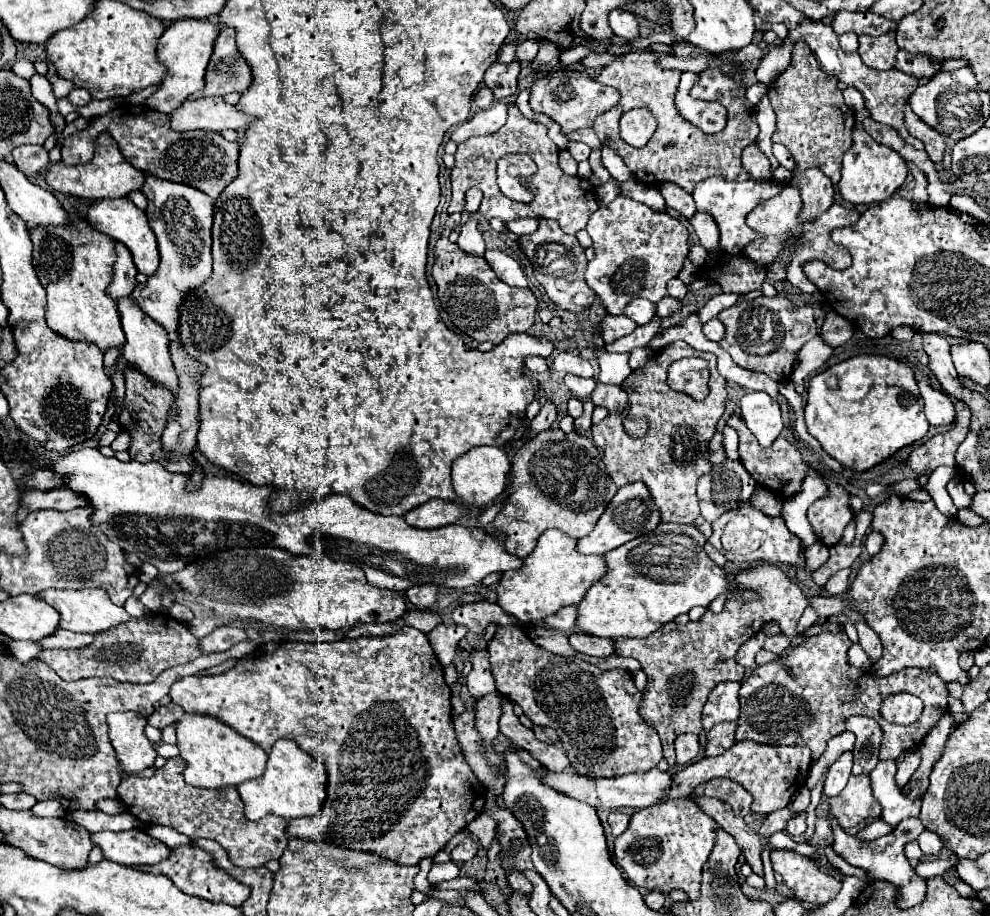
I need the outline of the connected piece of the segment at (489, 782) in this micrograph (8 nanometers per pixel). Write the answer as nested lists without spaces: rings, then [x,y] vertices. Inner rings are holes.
[[[463,712],[459,716],[453,716],[453,726],[455,726],[455,732],[457,732],[457,742],[461,746],[465,762],[471,766],[471,770],[479,778],[479,782],[483,786],[493,786],[493,792],[499,796],[501,790],[503,790],[503,782],[505,782],[505,778],[501,774],[503,768],[499,768],[499,776],[493,776],[487,760],[483,758],[481,738],[475,730],[475,714]]]

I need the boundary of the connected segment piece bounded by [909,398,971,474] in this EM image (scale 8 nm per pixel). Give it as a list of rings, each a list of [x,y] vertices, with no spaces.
[[[951,398],[951,402],[955,406],[953,428],[933,436],[931,440],[923,442],[919,448],[915,448],[909,454],[909,466],[913,468],[913,472],[917,472],[917,474],[927,472],[929,474],[941,464],[943,466],[955,466],[955,450],[967,436],[971,412],[963,402],[953,400],[953,398]]]

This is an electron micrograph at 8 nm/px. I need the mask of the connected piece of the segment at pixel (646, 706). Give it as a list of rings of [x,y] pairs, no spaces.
[[[763,564],[751,570],[741,570],[737,582],[743,588],[753,588],[759,592],[755,602],[743,602],[739,598],[729,598],[723,606],[723,612],[713,614],[705,612],[701,620],[687,624],[667,622],[661,630],[649,634],[647,638],[617,638],[615,648],[621,656],[631,656],[641,662],[643,672],[647,674],[647,690],[643,692],[641,716],[649,722],[663,744],[663,756],[673,766],[675,750],[673,740],[677,734],[693,732],[699,734],[701,728],[701,710],[711,694],[711,690],[725,680],[743,680],[745,668],[735,662],[739,646],[749,640],[755,630],[761,630],[767,620],[775,620],[781,626],[785,636],[797,636],[797,620],[807,608],[807,598],[797,584],[793,584],[787,574],[773,566]]]

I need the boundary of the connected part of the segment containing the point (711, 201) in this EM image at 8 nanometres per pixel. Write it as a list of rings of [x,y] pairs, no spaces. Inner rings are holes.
[[[707,178],[703,182],[697,184],[697,188],[693,190],[693,200],[697,204],[699,212],[707,212],[713,216],[713,220],[719,226],[721,232],[721,250],[729,256],[739,256],[745,246],[755,238],[755,232],[745,224],[747,214],[761,204],[763,200],[777,196],[785,186],[775,182],[775,180],[767,180],[767,182],[755,182],[755,180],[745,180],[745,182],[729,182],[723,178]]]

